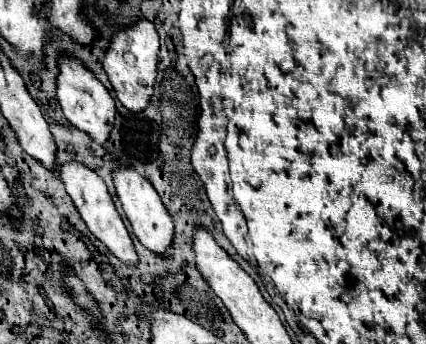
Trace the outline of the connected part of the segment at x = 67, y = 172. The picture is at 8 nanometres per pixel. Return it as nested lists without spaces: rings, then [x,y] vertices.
[[[66,162],[62,164],[62,182],[66,186],[66,192],[70,194],[72,202],[76,204],[82,220],[86,222],[88,230],[114,254],[118,256],[124,264],[136,264],[138,256],[136,256],[136,250],[134,250],[134,244],[130,240],[130,234],[120,218],[120,214],[116,212],[116,206],[112,202],[112,196],[104,184],[104,180],[92,172],[88,166],[80,164],[80,162]]]

